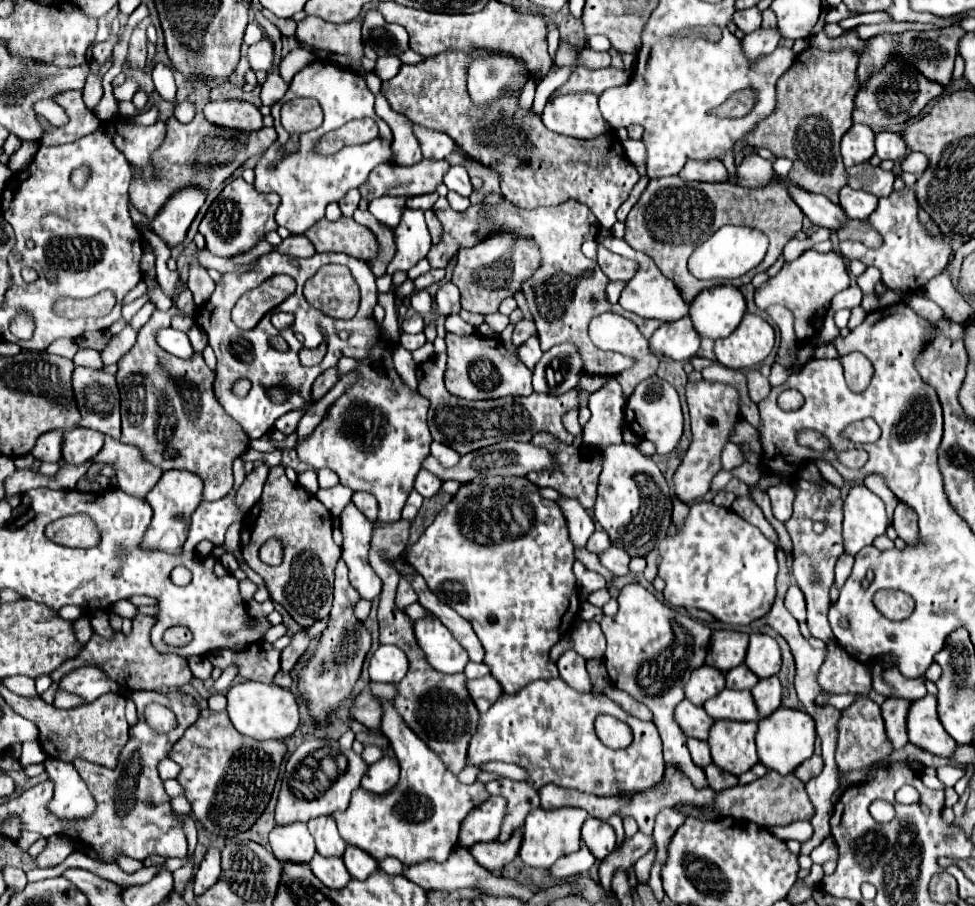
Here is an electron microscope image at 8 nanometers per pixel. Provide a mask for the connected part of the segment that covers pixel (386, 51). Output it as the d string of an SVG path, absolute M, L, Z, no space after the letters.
M368 11L362 27L362 39L378 53L378 57L394 55L398 57L400 53L410 49L408 43L408 33L402 25L392 25L386 23L384 17L376 11Z

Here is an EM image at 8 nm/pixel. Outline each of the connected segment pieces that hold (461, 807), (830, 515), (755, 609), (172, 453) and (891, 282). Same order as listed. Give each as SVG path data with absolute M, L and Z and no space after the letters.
M378 697L382 707L384 707L384 715L382 715L382 733L388 737L390 747L396 753L396 759L402 761L402 781L392 789L392 793L384 793L384 795L374 795L362 787L358 787L352 793L350 805L346 811L338 811L334 813L334 819L338 823L338 831L342 835L342 839L348 845L356 845L364 851L368 851L374 859L384 859L388 855L400 859L404 865L414 865L426 859L434 859L434 861L446 861L452 847L458 841L458 829L460 823L464 821L464 817L478 805L482 805L484 801L490 799L490 793L486 791L486 785L482 781L474 781L472 785L464 785L458 781L458 777L446 769L446 765L442 763L442 759L438 757L438 753L434 753L424 741L420 741L410 727L402 721L402 717L396 713L392 701L386 701L382 697Z
M798 479L794 513L790 521L786 521L784 525L792 539L792 559L794 559L792 575L808 603L808 629L812 637L828 645L830 641L834 641L834 635L828 623L828 607L830 607L828 591L834 585L834 565L838 557L844 553L840 489L828 481L812 483L806 479Z
M698 501L690 507L690 513L672 535L660 545L658 575L666 581L664 599L674 607L696 607L712 613L722 623L750 625L770 611L776 597L774 579L778 573L776 547L760 533L758 527L738 517L732 509L716 507L706 501Z
M170 307L168 311L154 311L150 321L140 329L136 345L118 361L118 387L120 387L120 403L122 403L122 443L130 443L142 449L144 457L158 465L162 471L168 469L186 469L196 473L204 481L204 501L216 501L226 497L230 493L234 477L232 477L232 463L240 455L244 455L250 449L250 437L242 431L234 419L230 419L220 403L214 397L212 381L214 373L204 363L204 357L200 353L194 353L190 359L178 359L164 351L156 343L156 331L170 327L172 317L184 317L184 313L178 307Z
M904 187L900 193L894 191L890 197L882 197L876 211L868 217L868 223L882 235L882 245L870 249L860 241L840 241L840 253L846 259L858 259L866 267L880 269L882 283L892 291L914 293L924 289L926 283L940 275L946 263L952 259L952 243L942 235L932 235L918 219L918 203L912 187Z

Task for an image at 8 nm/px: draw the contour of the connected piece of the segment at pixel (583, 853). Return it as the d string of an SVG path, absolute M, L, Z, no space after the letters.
M582 845L580 851L558 859L552 865L550 873L560 877L560 879L570 879L570 877L576 877L576 875L586 875L594 863L596 863L594 855L590 853L590 849L586 845Z

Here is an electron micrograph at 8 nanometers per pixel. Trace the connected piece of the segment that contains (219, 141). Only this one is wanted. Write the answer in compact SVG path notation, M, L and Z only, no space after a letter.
M196 113L196 117L186 125L172 117L168 119L166 127L168 127L166 139L160 145L160 149L154 153L154 167L158 179L144 183L138 175L138 169L134 169L134 179L130 185L130 201L150 219L158 213L158 209L176 189L184 185L200 185L202 189L212 191L218 185L222 185L250 157L260 157L278 139L276 131L268 127L252 133L238 133L210 125L202 113Z

